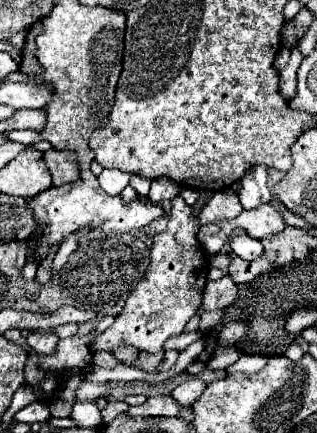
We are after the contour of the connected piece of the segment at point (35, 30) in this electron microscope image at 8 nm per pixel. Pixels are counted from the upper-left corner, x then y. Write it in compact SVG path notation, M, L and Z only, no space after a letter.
M36 22L30 30L28 30L28 34L26 34L26 42L24 42L24 48L22 48L22 62L20 62L20 70L24 72L24 74L40 74L42 72L42 64L38 62L38 58L36 58L36 42L34 42L34 38L38 36L42 32L42 22Z

